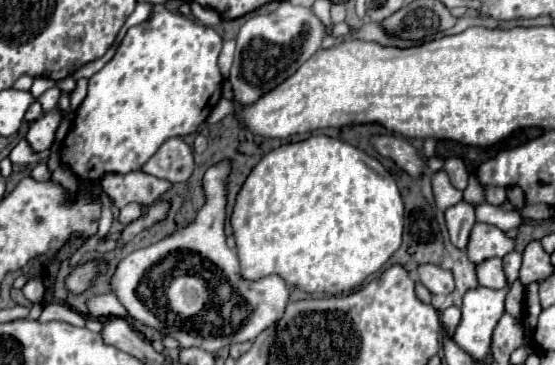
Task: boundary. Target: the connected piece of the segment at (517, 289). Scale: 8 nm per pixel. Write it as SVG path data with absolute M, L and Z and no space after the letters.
M515 279L507 297L505 297L505 311L519 321L523 319L523 297L525 297L523 283L521 283L521 279Z

